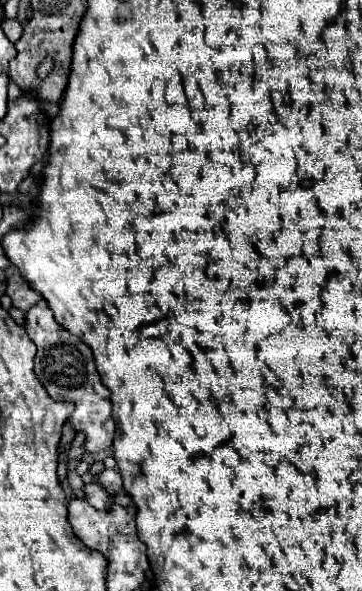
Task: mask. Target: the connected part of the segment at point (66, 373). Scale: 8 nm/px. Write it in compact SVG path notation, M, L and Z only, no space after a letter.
M34 306L26 312L26 332L30 340L36 344L38 354L34 358L34 374L40 380L40 384L48 390L48 394L54 400L66 400L76 404L76 412L68 418L68 422L86 434L84 448L88 452L108 450L114 440L116 424L112 420L112 404L110 404L110 392L100 382L98 370L94 366L92 350L74 334L70 334L66 328L62 328L48 306Z

